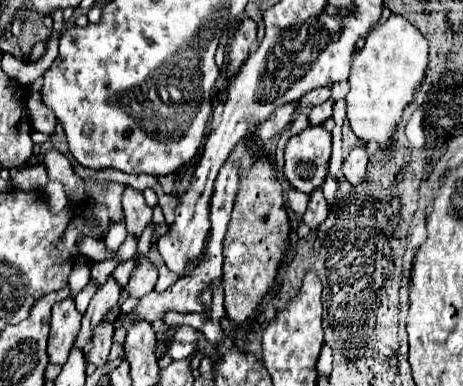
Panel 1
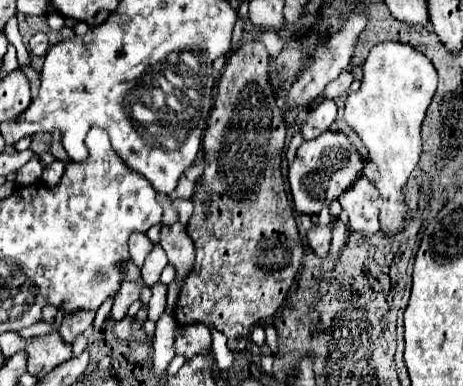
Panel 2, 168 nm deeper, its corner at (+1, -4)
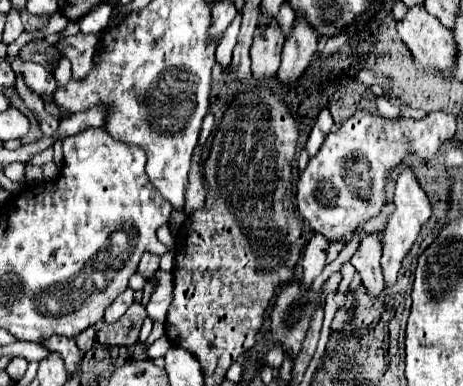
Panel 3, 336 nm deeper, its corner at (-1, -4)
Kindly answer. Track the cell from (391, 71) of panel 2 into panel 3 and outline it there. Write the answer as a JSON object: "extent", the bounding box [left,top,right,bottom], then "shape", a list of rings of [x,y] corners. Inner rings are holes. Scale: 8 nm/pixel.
{"extent":[381,168,431,288],"shape":[[[403,168],[403,172],[399,174],[397,180],[397,188],[395,188],[395,210],[387,222],[387,228],[383,232],[383,256],[381,256],[381,266],[383,266],[383,274],[385,274],[385,286],[393,288],[395,280],[397,280],[397,272],[401,268],[403,258],[409,254],[411,246],[415,244],[419,230],[423,228],[423,224],[431,218],[431,202],[425,196],[425,192],[419,188],[413,170],[411,168]]]}

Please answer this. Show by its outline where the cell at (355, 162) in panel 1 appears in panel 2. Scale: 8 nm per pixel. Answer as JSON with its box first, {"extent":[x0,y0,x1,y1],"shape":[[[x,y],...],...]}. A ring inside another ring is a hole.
{"extent":[339,174,379,236],"shape":[[[363,174],[353,182],[353,188],[345,190],[339,196],[343,210],[347,210],[349,214],[349,228],[361,234],[365,232],[367,236],[379,230],[379,220],[377,220],[379,210],[373,206],[373,200],[377,196],[379,196],[377,188]]]}

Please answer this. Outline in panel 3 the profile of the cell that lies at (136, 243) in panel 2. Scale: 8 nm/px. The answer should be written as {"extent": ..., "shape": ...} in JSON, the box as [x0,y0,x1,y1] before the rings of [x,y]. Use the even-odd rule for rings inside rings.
{"extent":[139,254,159,278],"shape":[[[145,254],[143,258],[141,258],[141,262],[139,262],[139,274],[141,276],[145,276],[145,278],[149,278],[155,270],[159,268],[159,256],[155,256],[155,254]]]}

